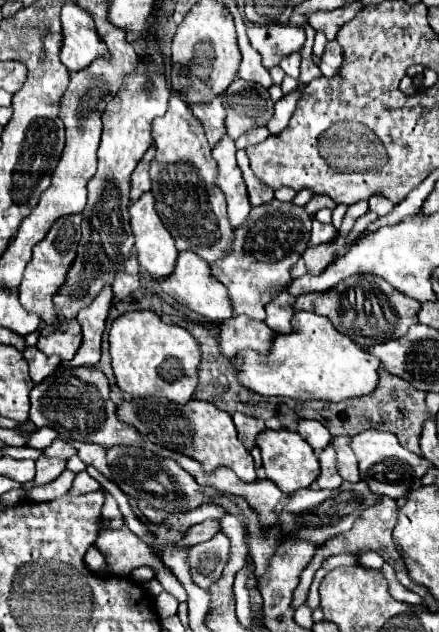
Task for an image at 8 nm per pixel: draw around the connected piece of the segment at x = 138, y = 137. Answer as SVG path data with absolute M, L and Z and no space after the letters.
M149 36L147 42L147 54L149 54L149 66L139 64L139 68L125 78L125 84L121 92L107 104L103 110L103 136L99 146L99 168L97 174L87 184L89 200L83 214L83 238L79 242L77 258L67 272L65 284L59 288L59 292L53 296L53 306L57 312L57 320L61 324L51 324L41 330L37 348L51 356L59 356L61 360L71 360L81 346L81 326L77 324L75 316L81 308L87 308L103 286L111 286L115 280L115 274L123 270L125 260L133 252L133 234L129 226L129 190L131 190L131 174L137 168L139 160L151 146L151 128L153 120L157 116L163 116L167 112L167 102L171 96L171 90L165 84L165 74L161 70L161 54L157 48L157 42L153 36Z

